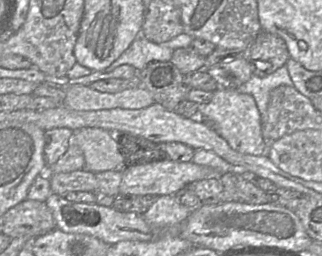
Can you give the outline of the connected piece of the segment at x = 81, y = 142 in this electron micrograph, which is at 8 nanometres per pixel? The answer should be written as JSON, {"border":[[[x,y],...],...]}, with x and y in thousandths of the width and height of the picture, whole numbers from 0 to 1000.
{"border":[[[264,496],[230,512],[224,559],[252,578],[261,602],[267,668],[379,668],[388,629],[370,594],[363,531],[301,496]]]}

